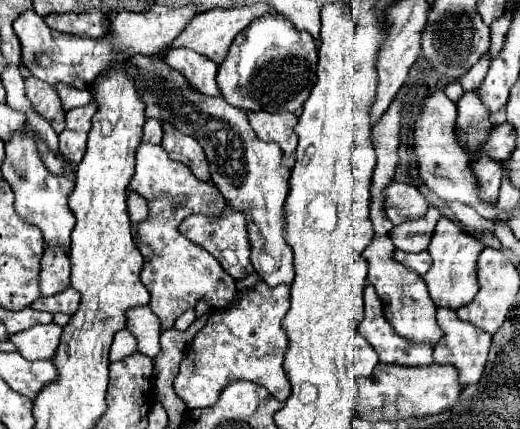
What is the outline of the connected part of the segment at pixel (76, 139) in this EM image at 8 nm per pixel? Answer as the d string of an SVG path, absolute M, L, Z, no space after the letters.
M94 103L70 109L66 113L66 129L60 133L60 153L74 165L78 165L86 153L86 137L94 113L96 113Z

